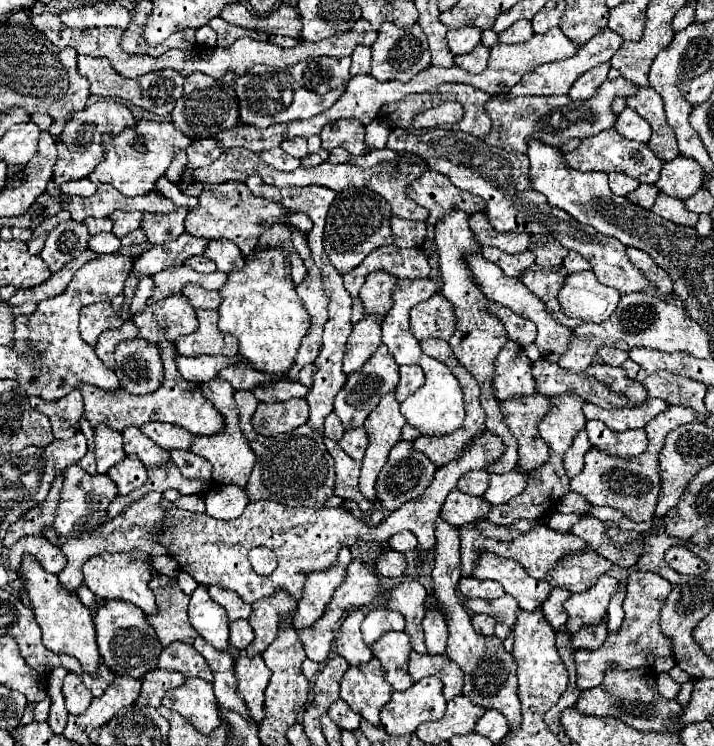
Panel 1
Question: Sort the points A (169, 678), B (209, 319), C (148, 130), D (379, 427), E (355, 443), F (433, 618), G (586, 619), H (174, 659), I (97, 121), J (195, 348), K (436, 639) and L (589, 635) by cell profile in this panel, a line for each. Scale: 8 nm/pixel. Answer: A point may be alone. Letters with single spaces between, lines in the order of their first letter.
A
B J
C
D
E
F K
G
H
I
L

